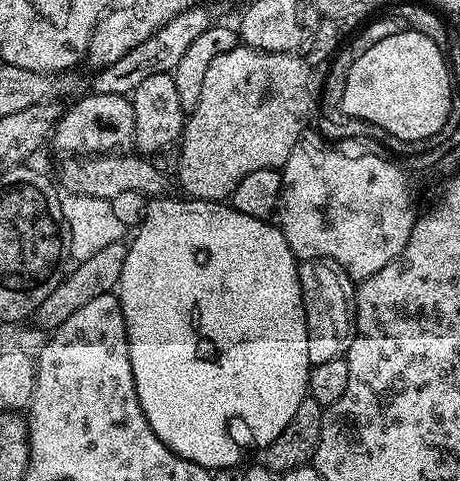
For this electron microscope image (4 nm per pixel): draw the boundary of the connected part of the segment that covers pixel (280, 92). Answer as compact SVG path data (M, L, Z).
M238 43L231 51L215 55L207 75L203 78L203 92L199 103L188 114L181 131L181 158L175 174L181 180L184 192L199 201L220 201L232 198L235 187L251 171L280 170L287 163L287 155L306 132L305 120L309 108L315 105L313 74L304 56L297 53L272 53L259 51L244 43Z

